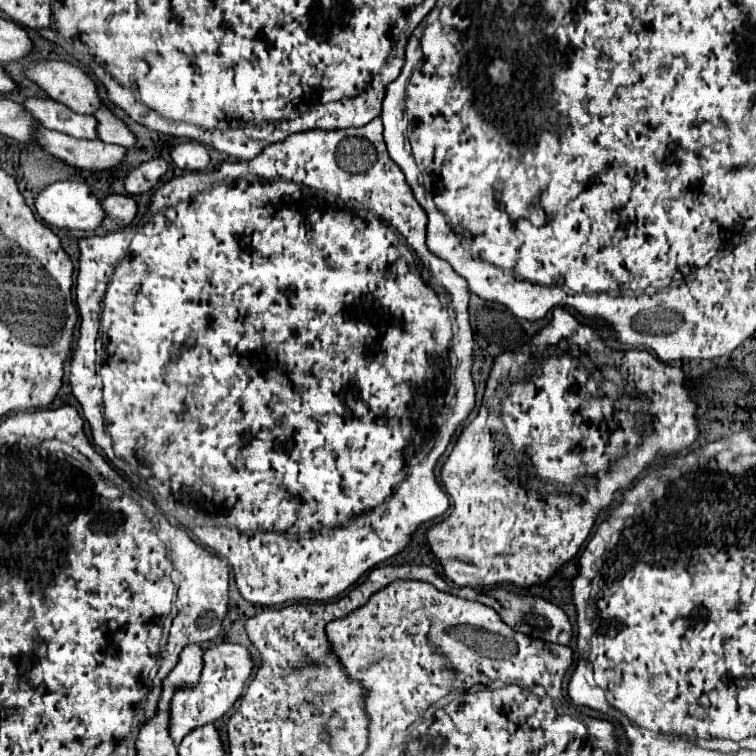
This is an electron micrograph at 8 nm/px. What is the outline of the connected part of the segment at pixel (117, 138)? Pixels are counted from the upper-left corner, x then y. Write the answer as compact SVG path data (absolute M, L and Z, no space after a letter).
M101 107L101 111L95 111L95 119L97 119L99 141L121 145L121 147L133 147L135 145L135 135L107 107Z

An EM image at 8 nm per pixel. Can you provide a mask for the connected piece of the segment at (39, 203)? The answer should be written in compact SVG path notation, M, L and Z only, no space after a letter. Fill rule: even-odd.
M57 181L53 185L47 185L43 191L39 191L35 199L35 211L45 223L53 227L69 227L69 229L85 229L85 231L97 229L105 219L101 201L91 193L91 189L85 183L79 181Z

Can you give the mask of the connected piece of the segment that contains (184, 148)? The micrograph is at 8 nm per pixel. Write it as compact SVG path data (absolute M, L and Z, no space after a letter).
M181 143L171 149L171 161L183 171L201 171L207 167L209 155L201 143Z

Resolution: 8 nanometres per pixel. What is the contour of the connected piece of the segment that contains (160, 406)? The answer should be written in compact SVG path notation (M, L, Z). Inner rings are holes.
M373 119L359 129L313 129L289 135L285 143L265 147L265 151L251 161L223 165L223 173L219 167L207 177L205 173L173 177L151 195L145 219L141 217L135 227L79 239L75 293L81 325L77 345L71 351L69 383L75 399L81 403L85 419L89 421L93 443L101 447L113 463L125 459L131 471L129 477L136 484L130 483L131 497L141 505L159 541L167 547L167 540L165 543L162 541L162 533L169 535L171 527L183 529L191 541L227 563L229 582L236 583L242 597L249 603L275 607L289 601L329 601L349 589L363 573L381 561L399 555L409 545L419 525L441 517L449 509L448 495L439 487L433 469L445 453L451 437L475 406L476 389L471 381L474 333L467 313L469 287L465 279L449 267L449 263L427 249L425 227L425 211L421 211L421 205L413 199L405 175L389 159L383 141L383 123L381 119ZM99 333L109 335L109 369L97 369L95 365L95 343ZM453 359L459 361L459 387L455 387L453 371L457 363L453 363ZM421 431L429 437L423 437L421 449L417 449L421 451L417 455L423 455L423 461L413 463L413 443L417 443Z

